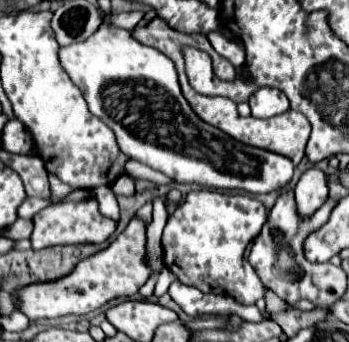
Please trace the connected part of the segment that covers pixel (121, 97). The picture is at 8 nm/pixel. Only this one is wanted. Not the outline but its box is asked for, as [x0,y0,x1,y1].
[59,24,295,194]

